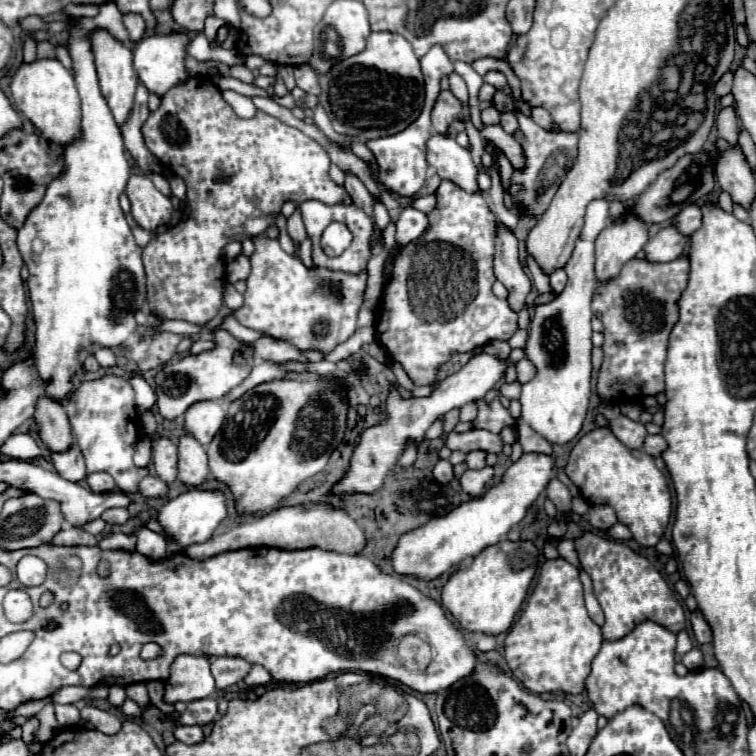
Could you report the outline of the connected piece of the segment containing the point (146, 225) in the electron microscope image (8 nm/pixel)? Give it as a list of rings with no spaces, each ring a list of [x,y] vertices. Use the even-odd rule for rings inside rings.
[[[131,175],[125,193],[131,201],[131,215],[135,213],[137,225],[145,231],[155,231],[159,225],[169,223],[173,203],[145,175]]]

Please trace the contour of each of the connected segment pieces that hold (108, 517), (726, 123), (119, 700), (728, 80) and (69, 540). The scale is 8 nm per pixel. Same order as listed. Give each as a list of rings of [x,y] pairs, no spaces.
[[[109,509],[103,513],[103,521],[109,525],[125,525],[129,521],[127,509]]]
[[[725,107],[719,111],[717,115],[717,129],[719,129],[719,135],[729,141],[729,143],[737,143],[737,127],[739,127],[739,121],[737,121],[737,115],[735,115],[735,109],[733,107]]]
[[[109,687],[109,697],[107,697],[107,701],[111,703],[111,705],[115,705],[115,707],[121,707],[123,705],[123,701],[125,701],[125,689],[123,687]]]
[[[727,71],[727,73],[717,81],[717,85],[715,85],[715,95],[717,95],[717,99],[723,97],[723,95],[727,95],[727,93],[731,91],[731,83],[733,83],[733,75],[731,75],[731,71]]]
[[[67,527],[67,529],[61,529],[53,541],[53,545],[97,545],[97,539],[83,531],[81,527]]]

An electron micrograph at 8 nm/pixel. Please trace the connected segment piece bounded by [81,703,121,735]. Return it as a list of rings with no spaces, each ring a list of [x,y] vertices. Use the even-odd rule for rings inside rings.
[[[87,703],[81,709],[81,719],[93,723],[99,731],[103,731],[107,735],[113,735],[113,733],[117,733],[121,729],[121,721],[115,715],[111,715],[109,711],[101,711],[101,709],[93,707],[91,703]]]

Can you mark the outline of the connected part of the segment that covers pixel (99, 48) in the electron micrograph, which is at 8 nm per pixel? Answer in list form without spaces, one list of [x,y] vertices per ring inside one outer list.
[[[95,29],[91,35],[91,43],[93,43],[93,53],[95,53],[95,67],[97,67],[97,75],[99,75],[101,93],[107,99],[115,121],[121,125],[133,107],[135,89],[137,89],[137,73],[131,63],[133,61],[131,49],[125,43],[121,43],[119,39],[115,39],[107,29]]]

